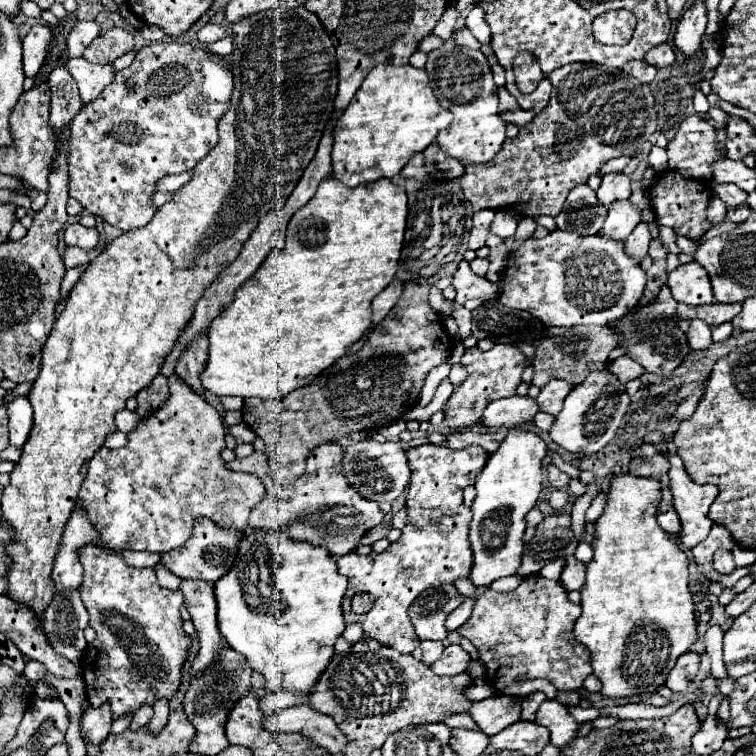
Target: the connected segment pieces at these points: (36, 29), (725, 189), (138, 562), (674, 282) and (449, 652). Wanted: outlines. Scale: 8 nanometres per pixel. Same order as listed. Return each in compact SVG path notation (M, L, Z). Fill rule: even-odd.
M34 25L30 33L24 37L24 73L26 77L34 77L42 67L48 47L52 43L52 31L48 25Z
M712 185L712 193L714 195L718 195L724 203L726 203L726 207L728 209L732 209L732 207L738 207L738 205L742 205L744 201L746 201L746 193L744 191L740 191L736 185Z
M118 551L130 565L136 567L154 567L160 563L160 553L138 553L138 551Z
M696 261L676 267L668 275L668 287L672 291L672 297L678 303L686 305L710 305L714 301L710 277L704 267L700 267Z
M448 645L438 661L430 665L436 675L458 675L468 669L470 655L460 645Z

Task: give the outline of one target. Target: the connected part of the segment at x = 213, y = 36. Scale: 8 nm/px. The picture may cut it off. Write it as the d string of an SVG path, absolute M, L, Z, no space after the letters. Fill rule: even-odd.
M212 23L204 25L204 27L198 31L198 39L200 39L202 43L214 43L214 41L218 41L218 39L224 39L226 35L228 35L228 31L226 31L224 25L212 25Z

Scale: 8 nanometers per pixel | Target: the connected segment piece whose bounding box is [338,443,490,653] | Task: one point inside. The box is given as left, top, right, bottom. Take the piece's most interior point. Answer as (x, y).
(434, 549)

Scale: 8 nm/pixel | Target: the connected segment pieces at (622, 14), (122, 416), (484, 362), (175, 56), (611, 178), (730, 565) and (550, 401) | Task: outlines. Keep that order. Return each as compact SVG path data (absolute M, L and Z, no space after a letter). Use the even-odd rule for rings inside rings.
M606 11L594 19L594 37L604 45L626 45L636 29L632 11Z
M120 411L116 415L116 425L118 425L120 431L134 431L136 425L138 425L138 421L140 421L140 415L130 413L130 411Z
M498 343L490 351L480 351L478 347L466 349L466 353L462 357L462 365L468 371L468 377L464 379L464 383L460 387L454 389L454 393L450 395L450 399L442 407L442 411L444 411L444 423L450 429L454 429L454 431L462 431L462 429L470 429L474 425L480 425L482 411L486 409L486 405L490 401L516 395L516 387L522 383L522 371L530 363L532 361L528 357L524 357L512 345Z
M172 39L140 49L132 65L116 73L102 97L82 107L72 121L70 197L120 231L144 227L158 211L152 205L158 179L194 169L218 143L218 121L230 107L232 87L226 61L206 49ZM130 77L136 79L134 89L126 87Z
M610 173L604 175L600 189L596 191L600 203L606 203L610 207L612 201L618 199L628 199L630 197L630 179L624 173Z
M716 551L714 553L714 569L718 573L732 573L734 571L734 561L730 551Z
M562 379L550 381L550 383L540 391L540 395L536 397L536 401L538 401L538 405L540 405L540 411L550 413L550 415L558 415L562 403L564 403L564 399L568 397L568 393L570 393L572 389L574 389L574 385L568 383L568 381L562 381Z

